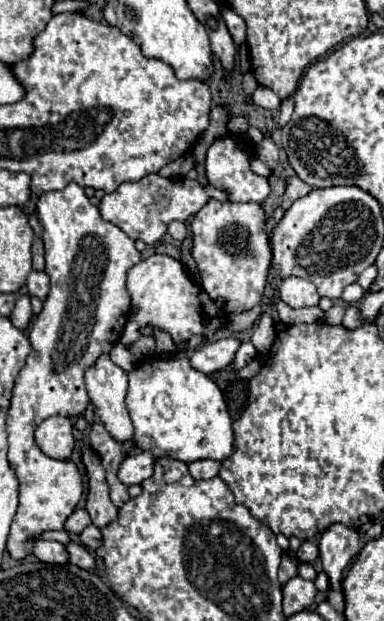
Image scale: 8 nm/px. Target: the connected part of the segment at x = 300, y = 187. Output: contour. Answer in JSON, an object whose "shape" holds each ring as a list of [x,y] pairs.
{"shape":[[[293,176],[287,184],[287,190],[285,190],[285,196],[283,196],[283,212],[287,212],[291,208],[291,204],[303,196],[307,196],[313,188],[307,186],[299,176]]]}

